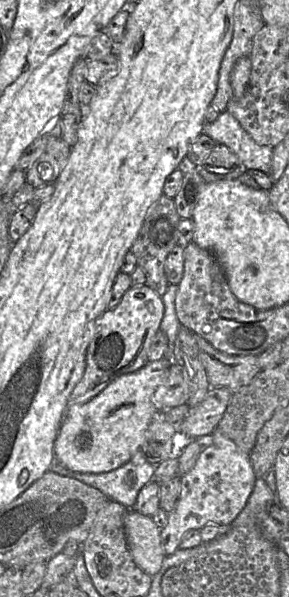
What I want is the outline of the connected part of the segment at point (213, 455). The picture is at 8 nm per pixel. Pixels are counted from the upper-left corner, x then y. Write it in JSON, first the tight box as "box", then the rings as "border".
{"box":[160,428,256,556],"border":[[[216,428],[211,443],[201,451],[194,467],[181,477],[178,503],[160,533],[165,555],[170,556],[180,548],[182,537],[189,530],[202,529],[210,523],[230,525],[245,507],[256,480],[250,454],[242,452]]]}

